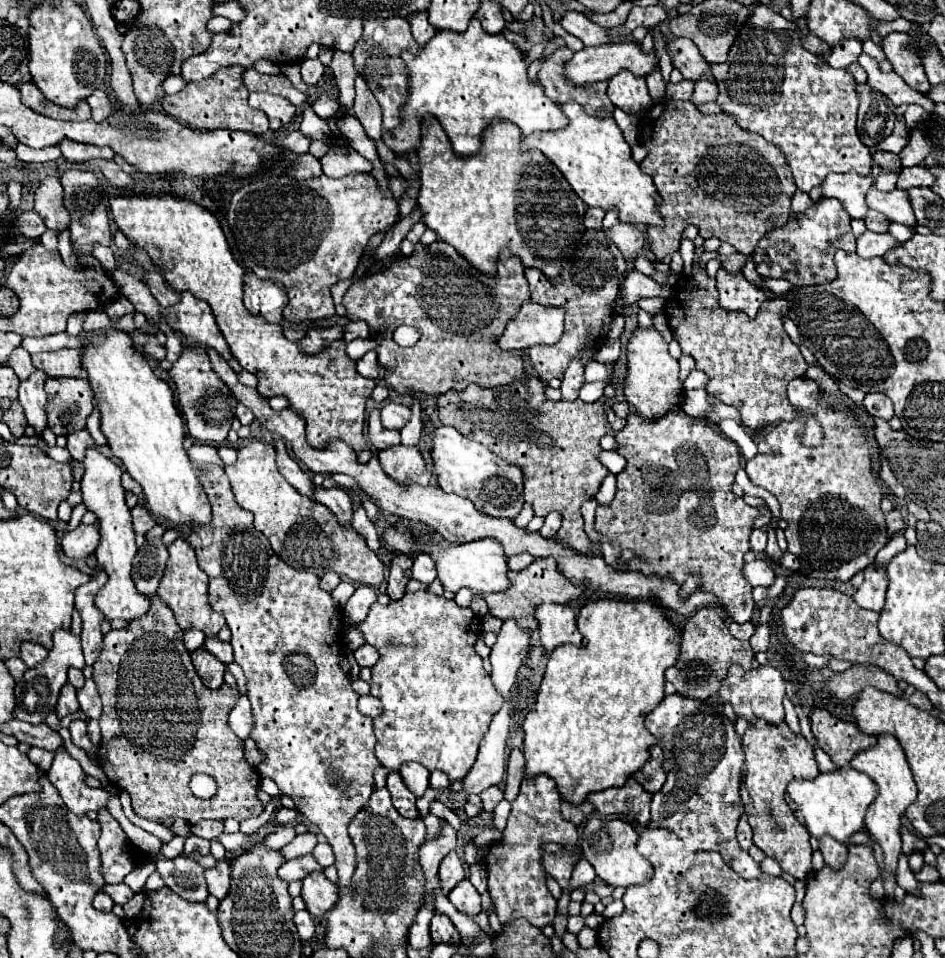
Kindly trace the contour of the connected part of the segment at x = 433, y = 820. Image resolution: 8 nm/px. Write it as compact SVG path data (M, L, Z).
M428 813L426 817L422 817L422 821L426 825L426 841L440 835L440 831L442 831L442 817L436 817L436 815Z

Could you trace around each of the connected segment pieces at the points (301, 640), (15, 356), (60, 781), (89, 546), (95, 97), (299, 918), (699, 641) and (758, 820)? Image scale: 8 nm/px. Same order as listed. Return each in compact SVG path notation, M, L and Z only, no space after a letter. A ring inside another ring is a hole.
M202 465L198 479L212 505L212 519L208 525L192 527L200 537L196 559L210 581L210 605L224 615L232 631L234 659L248 679L248 699L254 713L250 737L264 753L264 763L258 765L258 771L262 777L270 777L284 795L292 797L298 811L324 833L334 849L338 885L350 889L356 871L356 849L348 835L348 823L366 805L374 789L372 773L380 763L374 759L376 737L372 719L358 711L358 693L354 693L350 679L338 665L342 651L338 637L342 629L340 611L332 603L330 593L320 589L320 579L314 573L288 567L272 551L268 539L254 529L252 513L232 499L228 477L220 465Z
M22 347L12 353L12 359L8 361L8 365L14 369L14 373L18 375L20 381L26 381L36 371L36 367L32 365L30 353L26 349L22 349Z
M64 747L62 751L56 751L54 763L48 771L48 779L58 789L66 807L76 815L86 815L88 811L100 811L100 807L106 807L108 799L112 797L112 793L108 791L90 789L84 783L84 771L80 763L72 759Z
M78 525L74 531L64 533L62 547L70 559L84 559L98 547L98 529L94 525Z
M96 89L86 101L88 101L90 109L92 109L92 117L90 117L92 121L104 121L110 115L110 111L112 111L110 99L108 99L108 95L102 89Z
M307 910L297 911L294 914L294 923L298 927L300 939L309 941L315 933L315 921Z
M702 607L690 617L690 621L686 623L682 631L680 659L676 665L666 669L666 681L670 681L680 695L704 701L718 693L730 665L738 663L744 669L750 669L752 657L754 653L752 653L750 643L738 641L730 635L728 621L720 615L720 611L714 607Z
M756 721L754 725L748 725L742 743L744 743L746 759L742 767L744 777L740 785L740 799L754 833L752 841L768 857L776 859L784 873L790 873L794 879L804 881L812 871L812 849L808 843L810 833L796 819L784 795L786 795L786 785L792 779L820 773L814 757L814 747L800 733L792 733L786 723L770 725L764 721Z

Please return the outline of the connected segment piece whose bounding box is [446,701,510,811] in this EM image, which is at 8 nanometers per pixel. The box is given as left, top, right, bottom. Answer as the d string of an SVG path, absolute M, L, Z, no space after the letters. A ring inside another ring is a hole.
M504 701L504 707L500 709L498 715L494 715L490 729L480 743L480 751L474 767L462 779L464 789L448 795L448 803L446 803L448 809L458 811L468 803L468 797L472 793L482 793L484 789L500 783L506 767L504 751L508 737L510 737L510 711L508 711L508 701Z

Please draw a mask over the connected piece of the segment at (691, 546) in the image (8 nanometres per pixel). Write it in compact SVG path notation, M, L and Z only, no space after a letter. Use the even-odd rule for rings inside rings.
M676 409L676 411L668 411L666 415L662 415L660 419L644 419L642 415L638 413L630 413L626 417L626 427L622 431L618 431L614 437L618 441L618 453L626 459L626 467L616 475L618 479L618 489L616 489L616 495L612 499L610 505L598 505L596 509L596 531L602 535L600 539L600 551L602 551L602 557L608 565L616 565L618 563L618 557L620 557L620 551L622 549L632 549L636 555L642 557L642 561L634 559L632 565L628 567L634 567L638 571L644 571L646 575L660 575L660 577L672 577L676 583L682 585L682 591L680 595L682 597L688 597L688 593L692 593L694 589L702 587L704 591L712 591L724 605L726 605L726 613L732 615L732 619L736 619L738 623L746 623L750 621L752 617L752 609L754 609L754 599L752 599L752 585L746 581L744 573L742 573L742 567L744 567L744 553L750 551L750 533L754 529L754 519L758 517L758 509L746 505L742 501L742 497L736 497L732 493L732 483L734 483L734 475L736 471L740 469L740 451L738 451L738 445L734 441L730 441L728 437L720 435L706 419L698 419L698 417L690 417L686 415L682 409Z

